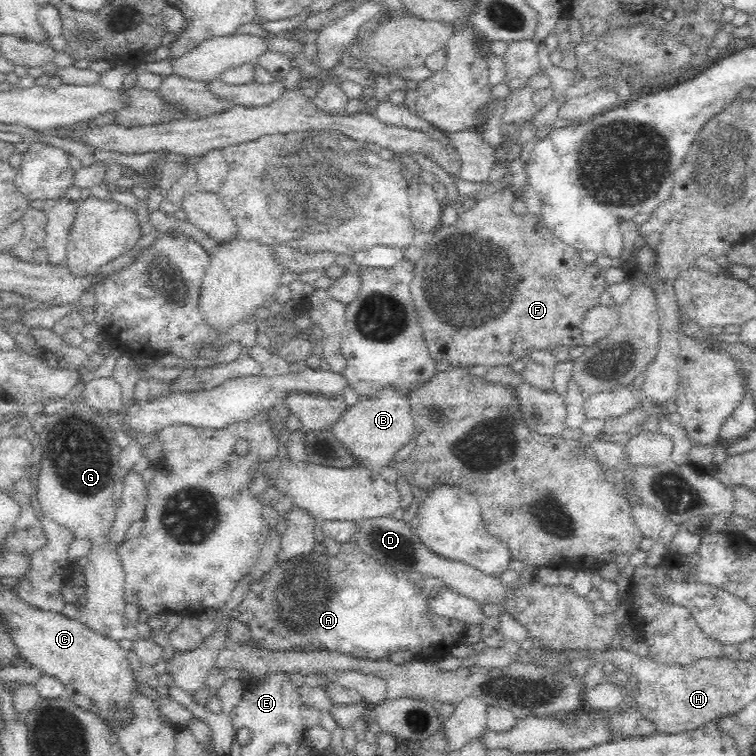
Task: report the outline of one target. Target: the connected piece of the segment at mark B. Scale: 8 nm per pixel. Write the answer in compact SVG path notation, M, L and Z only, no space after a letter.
M384 387L375 397L370 399L358 398L354 405L349 406L342 413L342 416L335 420L334 424L331 424L329 432L353 456L355 464L369 469L380 470L382 466L392 464L392 458L394 458L396 452L413 437L414 419L407 394L398 392L395 387Z

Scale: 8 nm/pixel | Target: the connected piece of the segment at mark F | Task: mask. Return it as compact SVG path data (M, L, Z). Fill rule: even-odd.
M512 185L504 186L500 192L494 192L486 198L476 199L476 204L466 209L464 214L454 224L446 224L446 228L440 227L435 230L434 238L427 247L422 248L424 258L422 263L416 264L413 268L413 280L411 281L410 292L414 297L418 321L420 321L424 340L428 344L430 355L436 362L447 363L451 367L460 369L469 366L511 366L515 361L524 359L534 350L554 350L559 346L566 346L568 349L582 345L581 322L589 308L596 306L600 296L606 290L608 284L605 282L605 271L596 262L585 263L578 250L569 249L566 243L551 234L534 212L514 212L512 205L518 199L518 195Z

